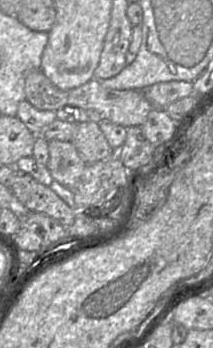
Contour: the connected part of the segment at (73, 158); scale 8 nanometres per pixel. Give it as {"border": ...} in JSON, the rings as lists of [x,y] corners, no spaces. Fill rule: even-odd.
{"border":[[[48,141],[50,159],[48,169],[54,181],[68,189],[78,183],[86,162],[82,159],[72,141]]]}

